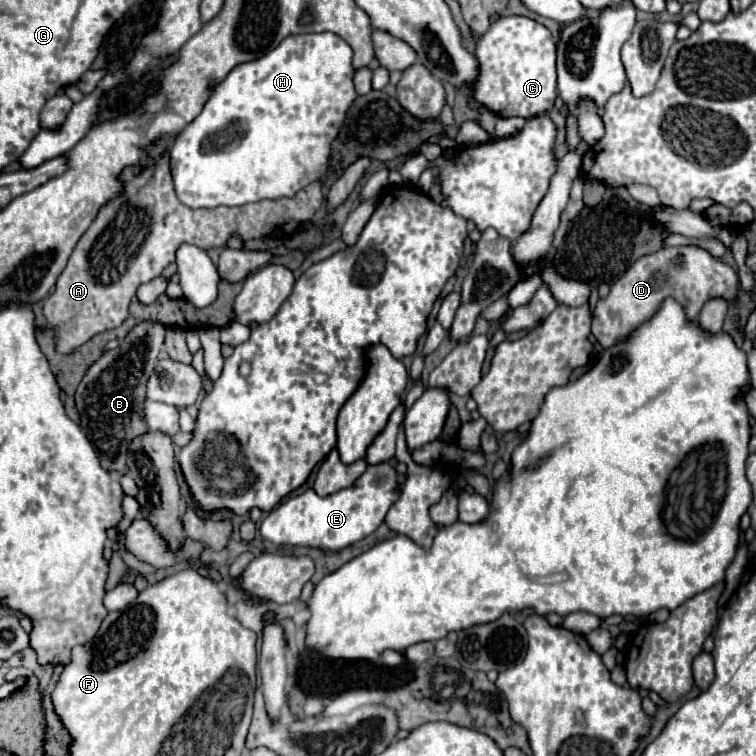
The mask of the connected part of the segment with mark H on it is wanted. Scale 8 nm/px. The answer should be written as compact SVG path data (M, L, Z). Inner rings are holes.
M331 31L319 33L319 35L289 35L287 39L283 39L283 43L279 43L279 47L275 47L275 51L269 51L267 55L261 55L259 59L255 59L255 63L239 63L239 67L235 67L235 71L231 71L231 75L227 75L227 79L223 79L223 83L219 83L209 101L203 105L203 111L181 131L181 135L175 139L175 143L169 149L171 155L171 175L173 175L173 183L175 183L175 191L177 197L181 199L181 203L185 203L187 207L193 209L213 209L213 207L237 207L237 205L245 205L245 203L255 203L255 201L263 201L263 199L281 199L281 197L295 197L303 187L307 187L313 181L321 181L323 179L323 171L327 171L327 155L331 155L331 139L335 139L335 135L339 135L339 131L343 129L347 111L351 107L351 103L357 99L357 91L353 85L353 75L355 75L355 67L351 63L353 59L353 51L351 47L347 47L347 43L343 43L343 39ZM231 121L237 121L241 137L221 149L213 149L209 151L205 145L207 137L213 133L219 133L223 129L227 129L231 125Z

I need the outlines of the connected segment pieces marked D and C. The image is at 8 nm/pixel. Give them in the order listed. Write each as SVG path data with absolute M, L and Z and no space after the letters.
M679 245L669 249L659 249L653 255L645 255L639 261L631 265L631 269L611 287L611 293L607 299L599 299L595 311L593 311L593 325L591 331L597 337L597 341L609 349L623 335L631 335L639 323L645 323L659 311L663 299L673 297L685 307L685 315L689 321L697 321L699 307L707 303L707 299L727 299L727 303L739 299L739 277L737 271L715 259L709 251L697 247L697 245Z
M501 17L491 23L489 31L481 35L475 57L481 63L481 73L475 81L475 99L499 117L537 117L553 109L557 97L557 73L555 73L555 41L547 27L529 17Z

